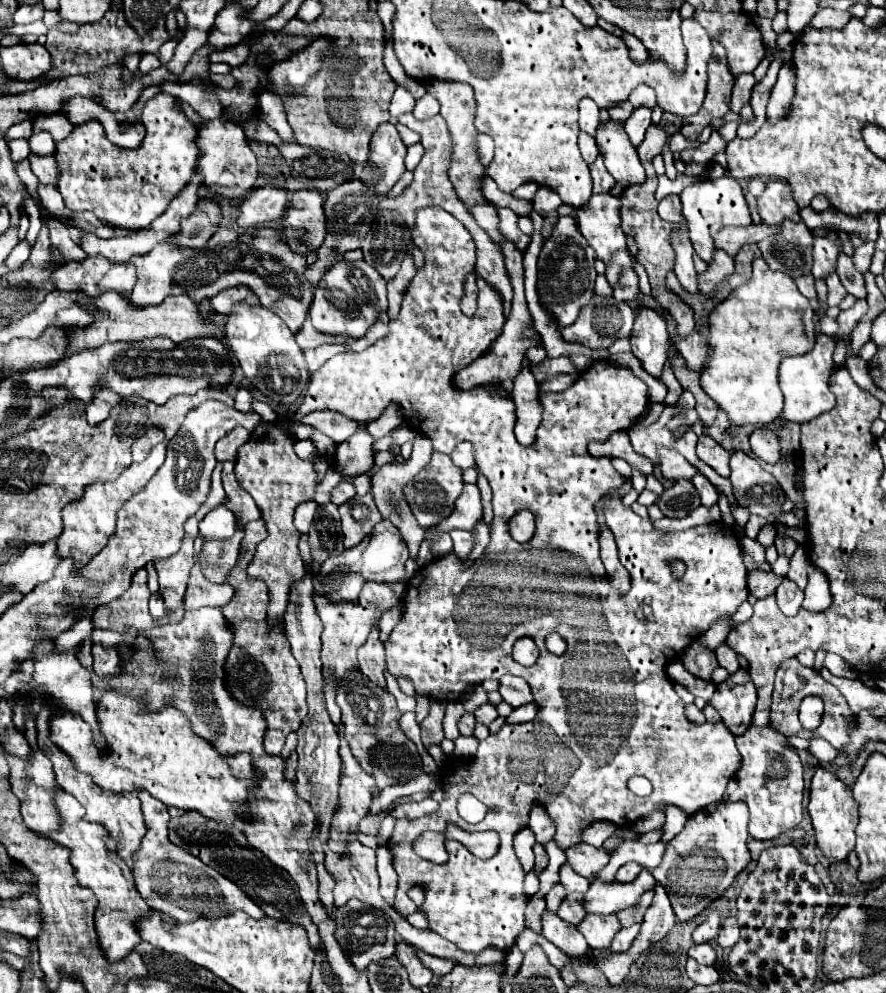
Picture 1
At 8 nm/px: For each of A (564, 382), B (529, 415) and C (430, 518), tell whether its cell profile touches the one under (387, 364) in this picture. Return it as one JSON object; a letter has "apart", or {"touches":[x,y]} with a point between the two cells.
{"A":{"touches":[560,390]},"B":{"touches":[537,426]},"C":{"touches":[442,452]}}

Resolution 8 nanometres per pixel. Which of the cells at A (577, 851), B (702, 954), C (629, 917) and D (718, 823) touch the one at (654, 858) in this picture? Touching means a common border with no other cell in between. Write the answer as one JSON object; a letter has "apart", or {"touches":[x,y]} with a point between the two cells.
{"A":{"touches":[603,866]},"B":"apart","C":"apart","D":{"touches":[661,858]}}

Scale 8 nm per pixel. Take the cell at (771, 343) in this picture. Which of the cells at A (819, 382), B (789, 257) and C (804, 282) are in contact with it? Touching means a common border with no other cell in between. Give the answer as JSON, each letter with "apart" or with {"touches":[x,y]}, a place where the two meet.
{"A":{"touches":[779,366]},"B":{"touches":[776,270]},"C":{"touches":[803,294]}}

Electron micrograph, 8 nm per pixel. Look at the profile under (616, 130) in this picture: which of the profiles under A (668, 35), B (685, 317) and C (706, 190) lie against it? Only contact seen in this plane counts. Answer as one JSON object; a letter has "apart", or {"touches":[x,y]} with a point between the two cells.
{"A":"apart","B":{"touches":[635,184]},"C":"apart"}

